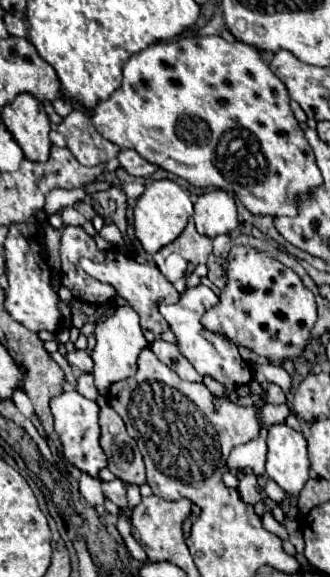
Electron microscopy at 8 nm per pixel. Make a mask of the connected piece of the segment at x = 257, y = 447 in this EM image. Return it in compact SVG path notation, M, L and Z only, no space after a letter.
M262 428L260 438L242 446L236 446L226 462L228 468L252 468L256 476L264 474L266 462L266 428Z

